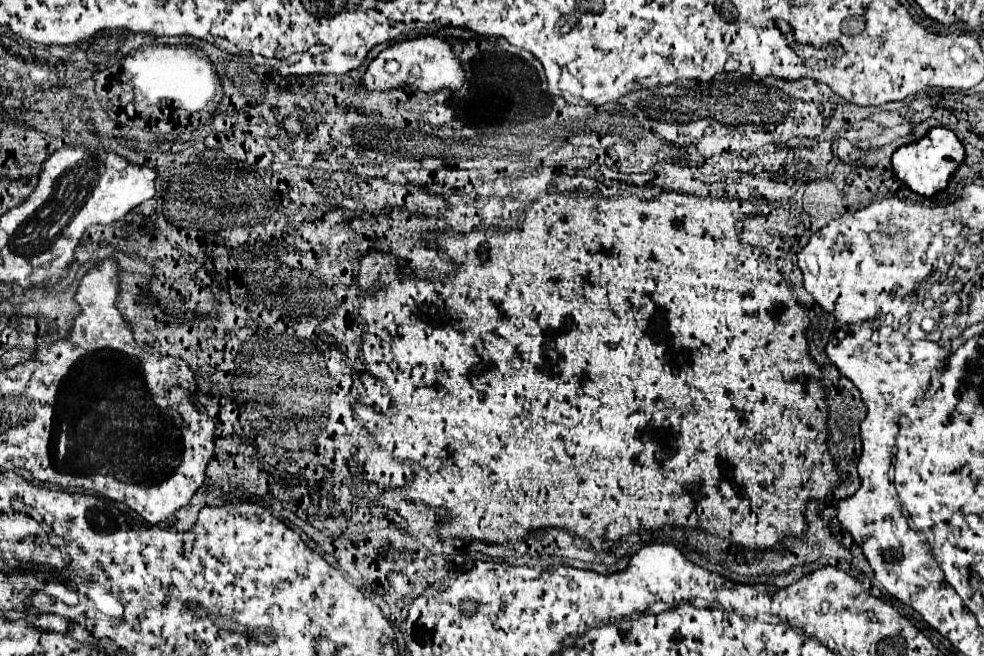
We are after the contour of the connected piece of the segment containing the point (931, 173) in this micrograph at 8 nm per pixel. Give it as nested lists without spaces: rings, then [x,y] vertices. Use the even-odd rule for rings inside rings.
[[[932,128],[924,138],[902,146],[892,156],[894,174],[914,192],[922,196],[932,196],[942,190],[946,190],[950,178],[964,162],[964,144],[958,140],[958,136],[948,128]]]

